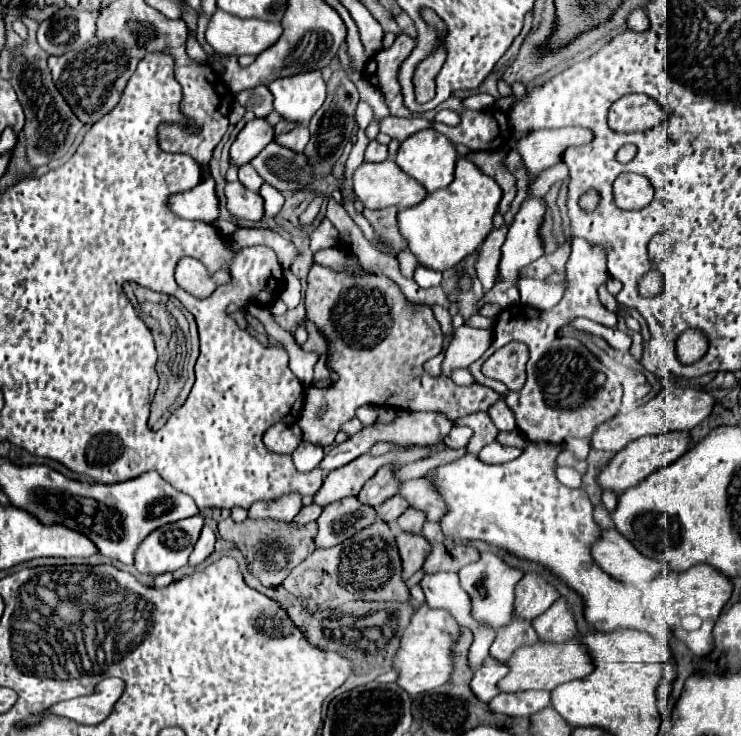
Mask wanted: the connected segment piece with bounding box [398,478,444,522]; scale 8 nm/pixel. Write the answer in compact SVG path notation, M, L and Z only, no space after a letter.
M418 478L418 480L410 480L410 482L400 484L398 494L404 494L404 498L408 498L410 508L424 510L426 520L440 522L440 518L442 518L440 514L444 514L444 502L426 478Z

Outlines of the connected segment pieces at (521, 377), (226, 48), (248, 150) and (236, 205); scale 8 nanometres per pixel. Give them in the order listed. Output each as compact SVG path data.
M510 342L494 352L482 366L482 374L504 382L511 391L520 391L526 382L528 348L522 342Z
M216 10L206 30L206 42L220 54L258 56L282 34L282 26L266 20L242 20L224 10Z
M254 118L246 122L246 126L240 130L234 144L230 146L230 164L236 168L248 164L268 142L272 142L272 138L274 128L266 120Z
M240 182L226 184L224 194L226 194L226 210L234 218L242 218L242 220L250 220L250 222L262 220L264 208L262 208L260 194L246 190Z

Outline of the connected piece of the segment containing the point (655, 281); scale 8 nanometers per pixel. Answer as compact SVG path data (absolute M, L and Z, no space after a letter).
M652 270L639 280L639 293L644 297L652 297L662 291L663 285L661 274L657 270Z

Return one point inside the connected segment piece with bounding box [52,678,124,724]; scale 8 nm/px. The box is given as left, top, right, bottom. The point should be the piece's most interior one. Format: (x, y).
(92, 709)

